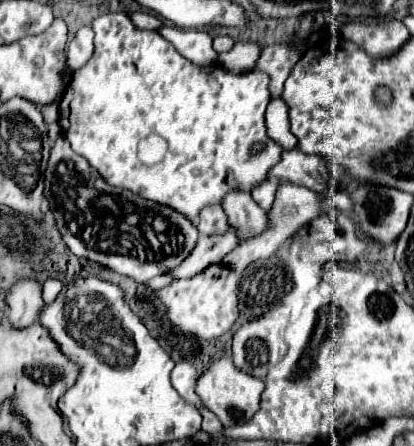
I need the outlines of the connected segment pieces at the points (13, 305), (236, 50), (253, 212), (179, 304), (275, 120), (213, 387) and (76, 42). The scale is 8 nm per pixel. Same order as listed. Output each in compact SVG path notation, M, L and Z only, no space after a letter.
M20 279L6 295L6 303L10 307L8 321L14 329L24 329L40 319L40 311L44 307L42 301L42 285L34 279Z
M238 41L228 53L222 53L218 57L218 63L226 71L232 71L232 73L252 71L256 67L260 51L262 51L262 47L254 41Z
M238 189L228 191L222 199L222 209L234 227L240 227L240 231L248 227L248 231L244 231L240 239L258 235L258 231L264 231L264 227L268 225L266 211L254 203L248 191L238 191Z
M212 265L192 279L178 279L172 285L158 289L158 297L166 303L170 321L182 333L192 333L198 339L216 339L230 331L238 319L238 275L228 267Z
M272 99L265 112L266 129L268 129L268 135L272 135L272 139L276 139L276 143L282 149L294 149L296 137L292 135L292 131L288 127L288 111L286 109L288 107L282 99Z
M230 357L216 359L206 373L198 379L196 393L200 395L200 401L220 419L224 427L232 427L236 423L246 423L252 419L252 415L260 409L260 395L264 391L264 383L256 377L250 377L246 373L240 373Z
M82 27L76 37L70 41L68 49L68 65L76 71L80 69L84 63L88 63L88 59L94 53L94 31L92 27Z

